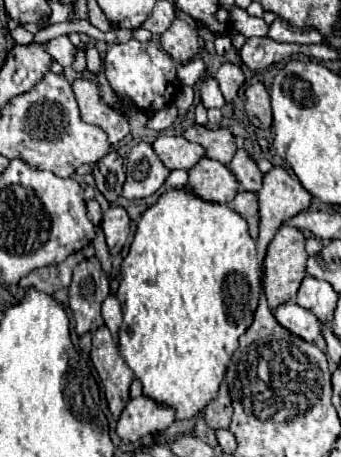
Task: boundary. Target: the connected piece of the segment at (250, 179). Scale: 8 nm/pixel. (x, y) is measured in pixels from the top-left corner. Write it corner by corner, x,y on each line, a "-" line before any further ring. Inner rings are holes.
239,149
239,151
235,153
233,161
229,163
229,169
233,171
233,175
237,177
237,181
241,183
241,187
243,187
245,191
259,191
259,189
261,189
261,179
263,179
263,175
261,175
261,171
257,169
255,161
253,161
243,149

